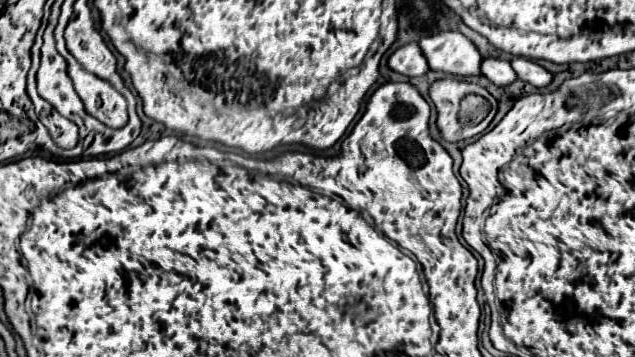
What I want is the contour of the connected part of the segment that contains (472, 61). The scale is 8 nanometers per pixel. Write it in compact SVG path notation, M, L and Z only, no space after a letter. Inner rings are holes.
M438 32L422 38L420 48L430 64L430 70L450 76L482 76L482 56L460 32Z

